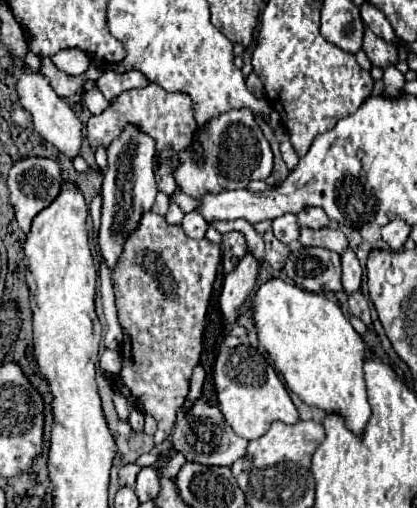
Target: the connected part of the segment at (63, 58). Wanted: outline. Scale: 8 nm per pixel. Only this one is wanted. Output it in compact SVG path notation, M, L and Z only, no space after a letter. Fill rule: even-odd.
M62 49L56 55L52 55L52 63L66 75L74 75L74 77L82 75L90 67L88 55L80 49Z

